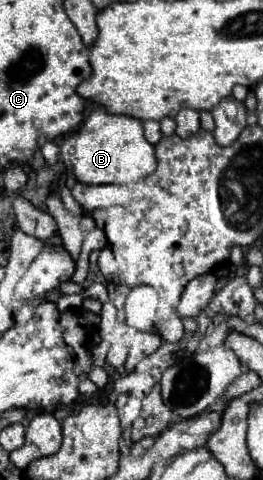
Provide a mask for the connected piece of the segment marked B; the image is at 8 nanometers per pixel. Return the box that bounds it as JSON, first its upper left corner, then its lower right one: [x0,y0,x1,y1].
[61,108,155,184]

